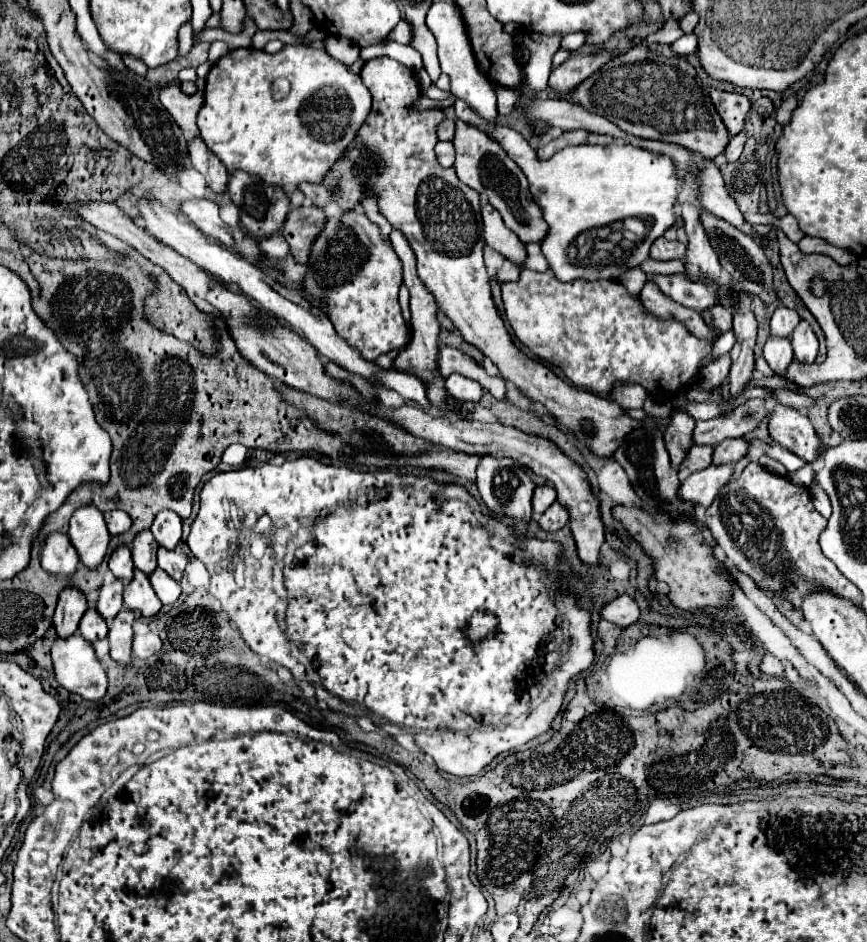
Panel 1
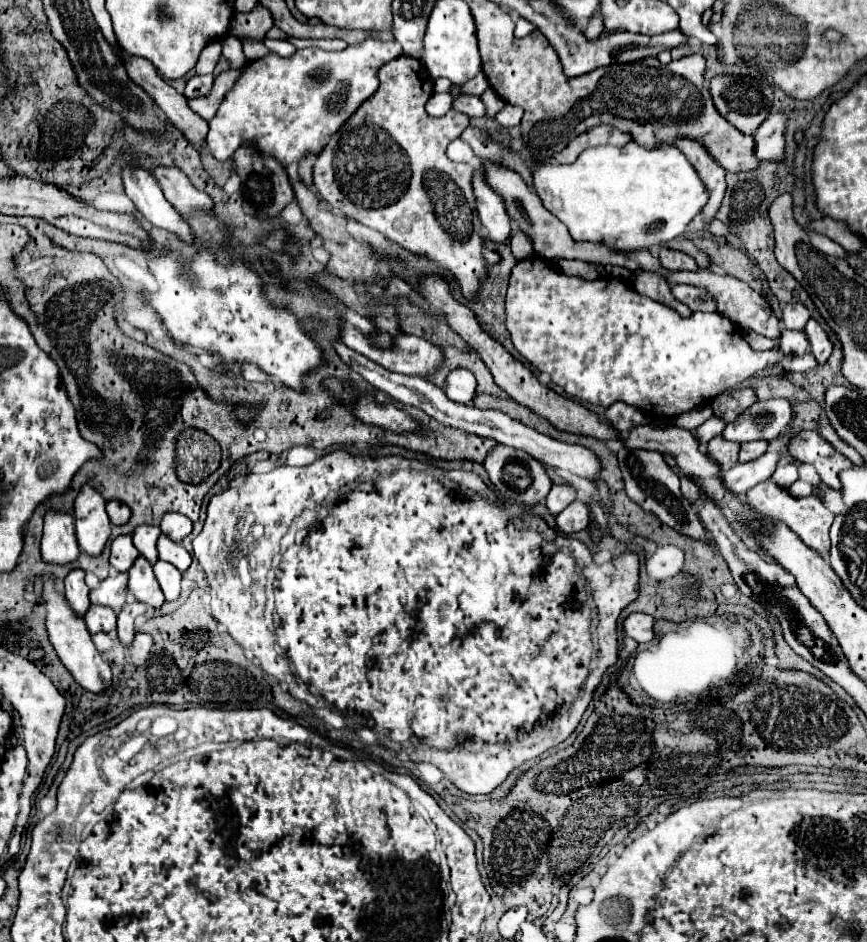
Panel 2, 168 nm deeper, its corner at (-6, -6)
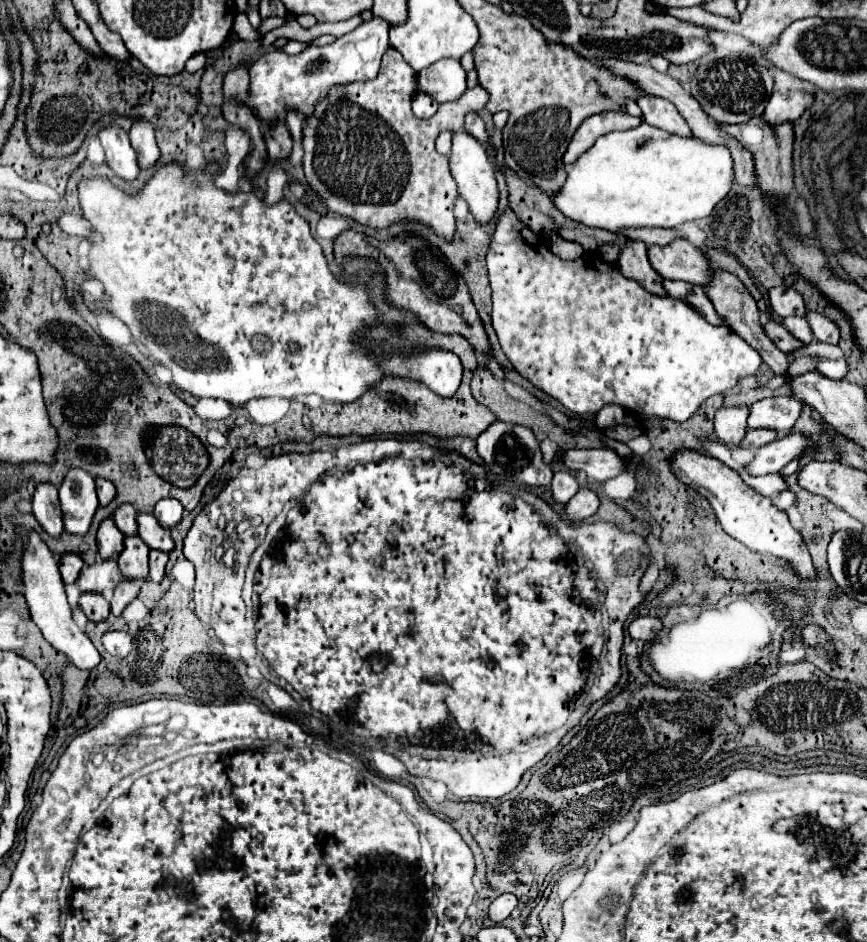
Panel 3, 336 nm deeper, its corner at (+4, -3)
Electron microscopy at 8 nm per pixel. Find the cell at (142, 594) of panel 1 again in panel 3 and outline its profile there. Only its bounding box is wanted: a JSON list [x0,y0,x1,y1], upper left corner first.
[117,536,149,582]

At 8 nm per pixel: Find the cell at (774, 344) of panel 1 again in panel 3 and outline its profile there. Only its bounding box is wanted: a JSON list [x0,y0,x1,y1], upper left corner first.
[783,316,813,344]

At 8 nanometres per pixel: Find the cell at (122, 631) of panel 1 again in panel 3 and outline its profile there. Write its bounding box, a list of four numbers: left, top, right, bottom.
[111,580,141,618]

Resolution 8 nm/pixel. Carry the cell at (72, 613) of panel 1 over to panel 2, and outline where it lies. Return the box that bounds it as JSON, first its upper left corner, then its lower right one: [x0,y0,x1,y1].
[65,569,89,615]

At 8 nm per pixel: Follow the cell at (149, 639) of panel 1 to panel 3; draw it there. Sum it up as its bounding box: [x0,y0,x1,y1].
[103,632,133,658]

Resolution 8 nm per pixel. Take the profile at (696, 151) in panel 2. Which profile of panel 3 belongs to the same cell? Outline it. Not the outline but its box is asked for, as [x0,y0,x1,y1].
[637,96,693,138]

